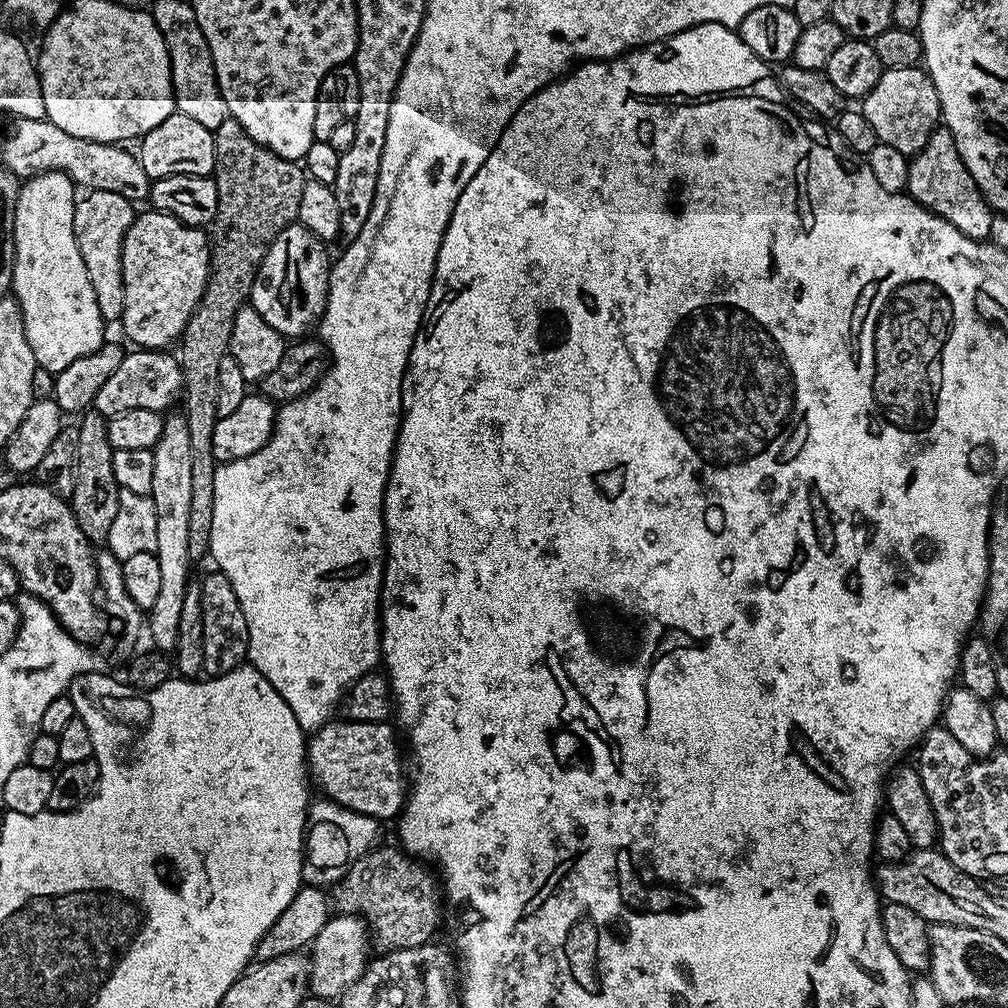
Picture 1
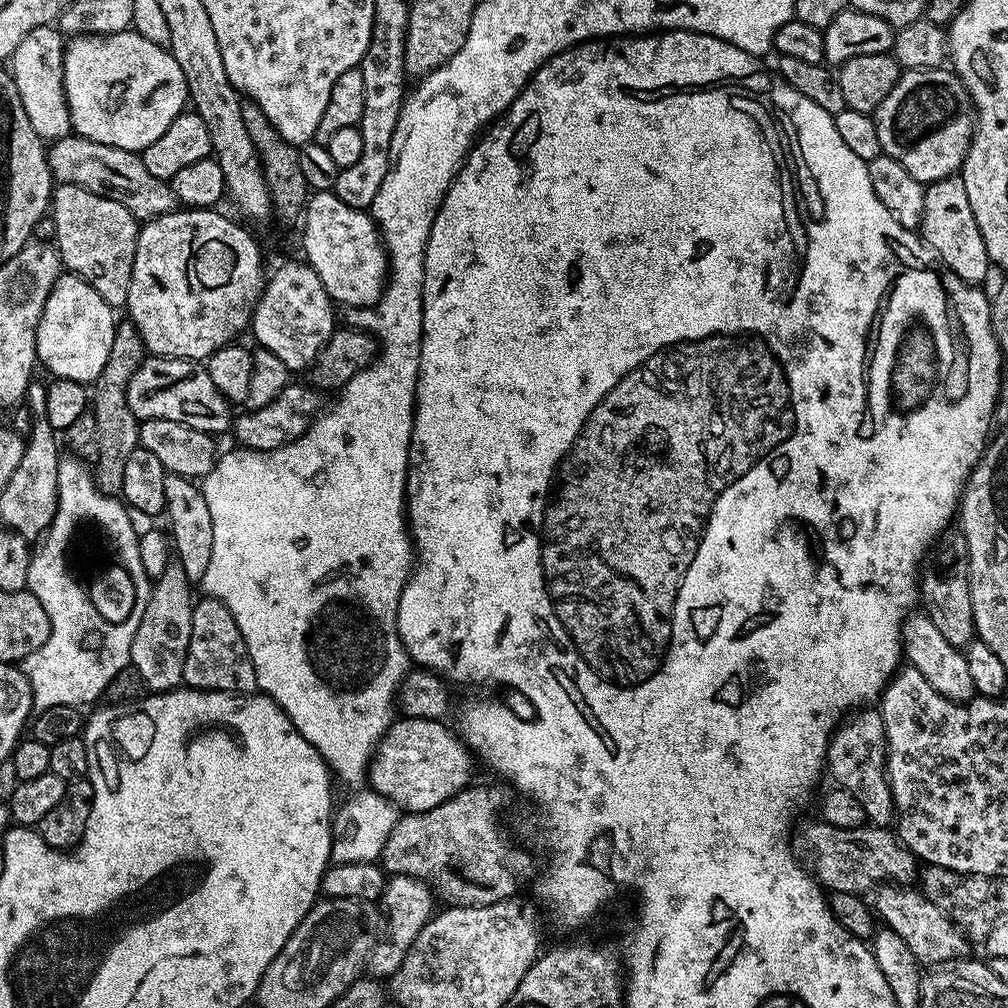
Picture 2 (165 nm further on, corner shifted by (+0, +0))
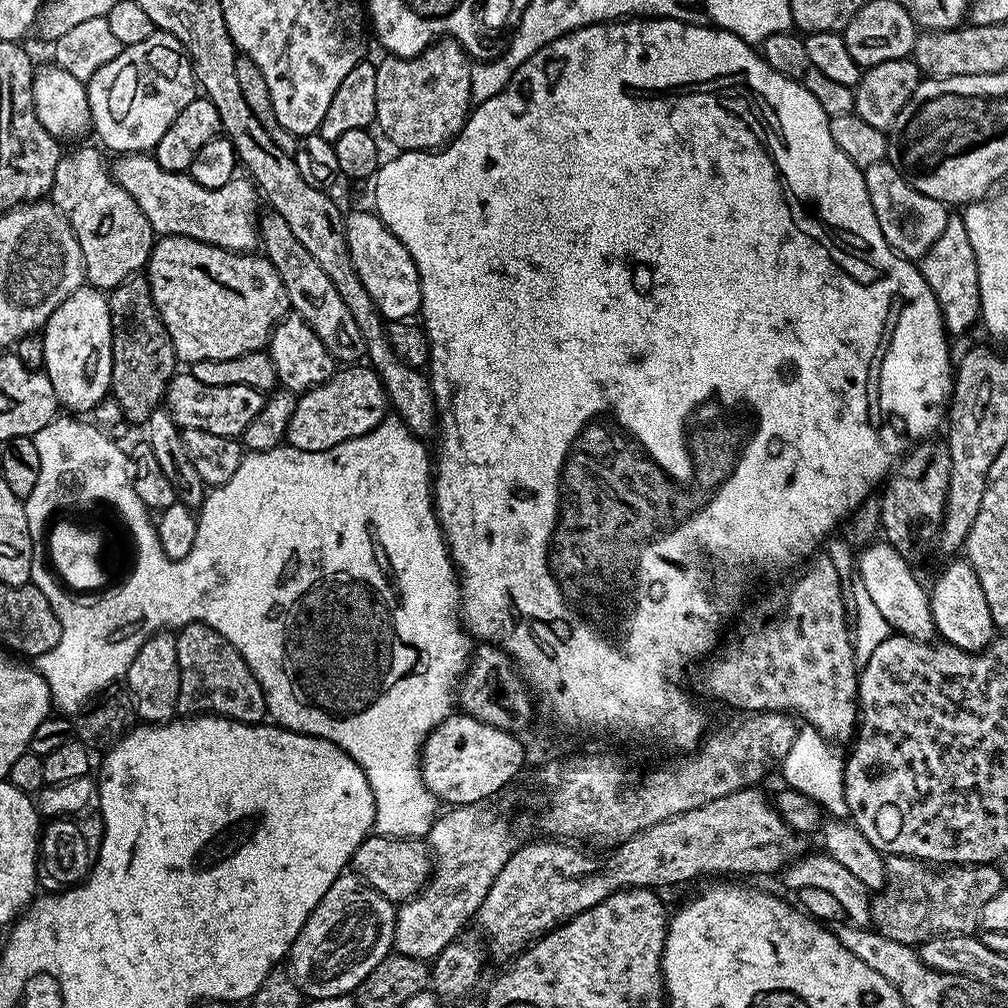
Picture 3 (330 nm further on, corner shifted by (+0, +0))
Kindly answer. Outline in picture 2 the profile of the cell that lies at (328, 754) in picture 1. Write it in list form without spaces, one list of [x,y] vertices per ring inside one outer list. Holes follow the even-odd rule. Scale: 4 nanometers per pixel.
[[[396,718],[376,745],[368,764],[367,783],[401,813],[434,810],[473,783],[474,757],[468,745],[446,725],[444,720]]]

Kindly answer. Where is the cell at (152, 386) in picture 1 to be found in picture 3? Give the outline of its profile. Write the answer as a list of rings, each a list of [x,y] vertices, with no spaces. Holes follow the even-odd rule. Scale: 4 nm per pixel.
[[[180,370],[168,381],[166,410],[181,429],[207,430],[210,434],[240,438],[243,437],[246,426],[250,426],[250,422],[258,418],[258,410],[262,410],[264,397],[265,393],[250,386],[206,386],[206,382],[198,382],[191,371]]]

